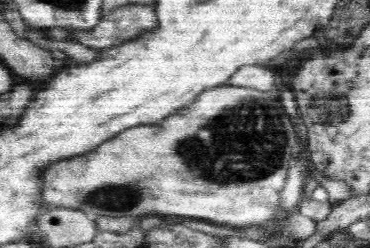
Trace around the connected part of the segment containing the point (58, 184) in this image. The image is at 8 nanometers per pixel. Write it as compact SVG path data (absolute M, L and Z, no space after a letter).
M232 85L200 91L189 105L178 109L176 114L164 117L160 124L126 128L124 132L120 132L118 136L100 144L92 152L50 163L42 172L42 204L48 204L48 207L51 208L62 207L82 211L91 221L95 221L99 216L132 216L140 219L154 214L178 214L178 216L194 216L194 218L204 218L204 220L212 220L212 222L222 222L222 224L228 224L232 228L249 226L261 226L265 229L276 228L284 220L284 216L281 216L281 190L284 188L289 173L290 161L300 144L295 123L296 121L286 114L280 98L274 93Z

